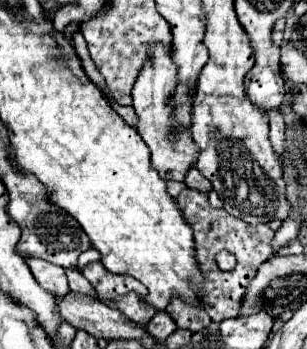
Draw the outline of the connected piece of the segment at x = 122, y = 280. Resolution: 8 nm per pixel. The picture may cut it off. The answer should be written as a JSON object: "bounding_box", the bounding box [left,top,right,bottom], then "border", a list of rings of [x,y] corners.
{"bounding_box":[83,262,155,326],"border":[[[99,262],[87,264],[83,276],[93,284],[101,302],[121,310],[127,318],[133,318],[133,322],[141,322],[141,326],[145,326],[145,322],[153,318],[155,310],[137,298],[137,294],[145,294],[145,286],[135,278],[129,278],[127,274],[109,274]]]}

